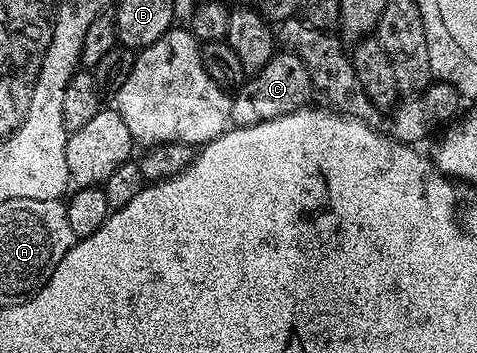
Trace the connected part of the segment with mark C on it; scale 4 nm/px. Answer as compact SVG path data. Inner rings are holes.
M282 49L270 58L264 69L253 72L230 100L230 123L235 127L251 127L260 121L291 115L311 102L310 74L300 57Z

